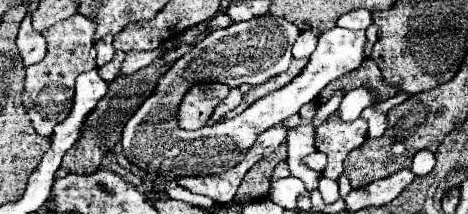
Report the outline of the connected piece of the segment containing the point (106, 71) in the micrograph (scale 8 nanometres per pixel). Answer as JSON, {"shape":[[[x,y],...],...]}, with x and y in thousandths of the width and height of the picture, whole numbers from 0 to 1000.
{"shape":[[[246,243],[246,262],[241,262],[241,280],[237,280],[237,290],[229,290],[224,308],[212,308],[212,318],[207,318],[212,355],[216,355],[224,383],[237,383],[237,374],[254,346],[263,271],[267,271],[267,243]]]}

